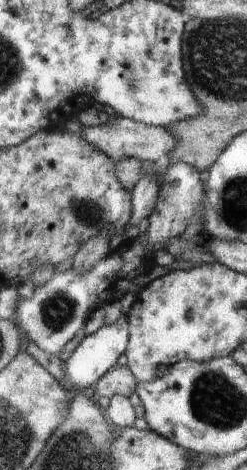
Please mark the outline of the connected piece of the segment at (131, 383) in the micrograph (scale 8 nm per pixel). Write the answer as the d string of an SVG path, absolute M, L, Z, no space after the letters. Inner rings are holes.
M129 365L111 368L95 385L96 392L101 397L111 399L114 395L121 394L128 397L137 391L138 380Z

